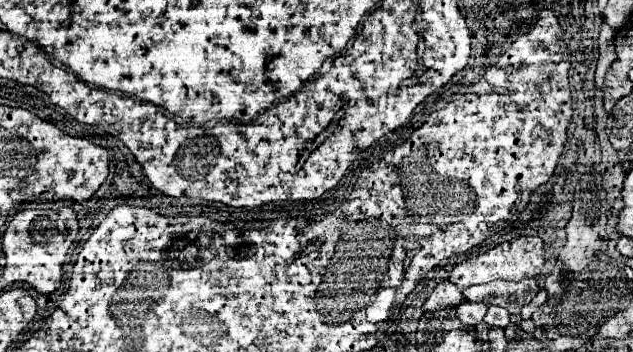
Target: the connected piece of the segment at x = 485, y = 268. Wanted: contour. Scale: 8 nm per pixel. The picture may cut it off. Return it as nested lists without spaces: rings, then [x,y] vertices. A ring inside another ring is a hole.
[[[519,237],[513,239],[509,243],[497,245],[493,249],[489,249],[487,253],[463,261],[459,263],[451,275],[449,281],[455,283],[457,287],[471,287],[471,285],[479,285],[479,283],[489,283],[495,279],[507,279],[507,281],[521,281],[527,277],[537,277],[541,273],[541,267],[545,263],[545,249],[543,249],[543,241],[539,237]]]

